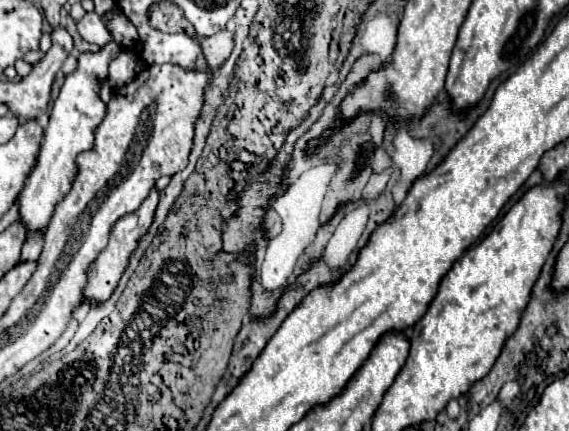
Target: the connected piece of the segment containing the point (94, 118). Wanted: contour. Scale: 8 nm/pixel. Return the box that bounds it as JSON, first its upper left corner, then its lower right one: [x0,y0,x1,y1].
[19,41,121,233]

